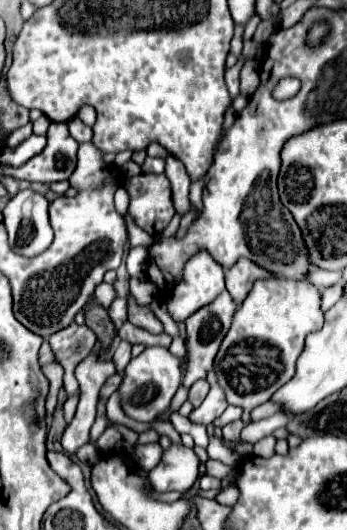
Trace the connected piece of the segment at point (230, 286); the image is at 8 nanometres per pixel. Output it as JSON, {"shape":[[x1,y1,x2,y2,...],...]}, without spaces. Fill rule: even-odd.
{"shape":[[240,258,230,270,226,270,226,290,234,298,236,306,240,306,248,296,248,292,252,290,254,286,252,282,264,280,264,278,270,278,270,272,262,270,260,266,256,266,246,258]]}

